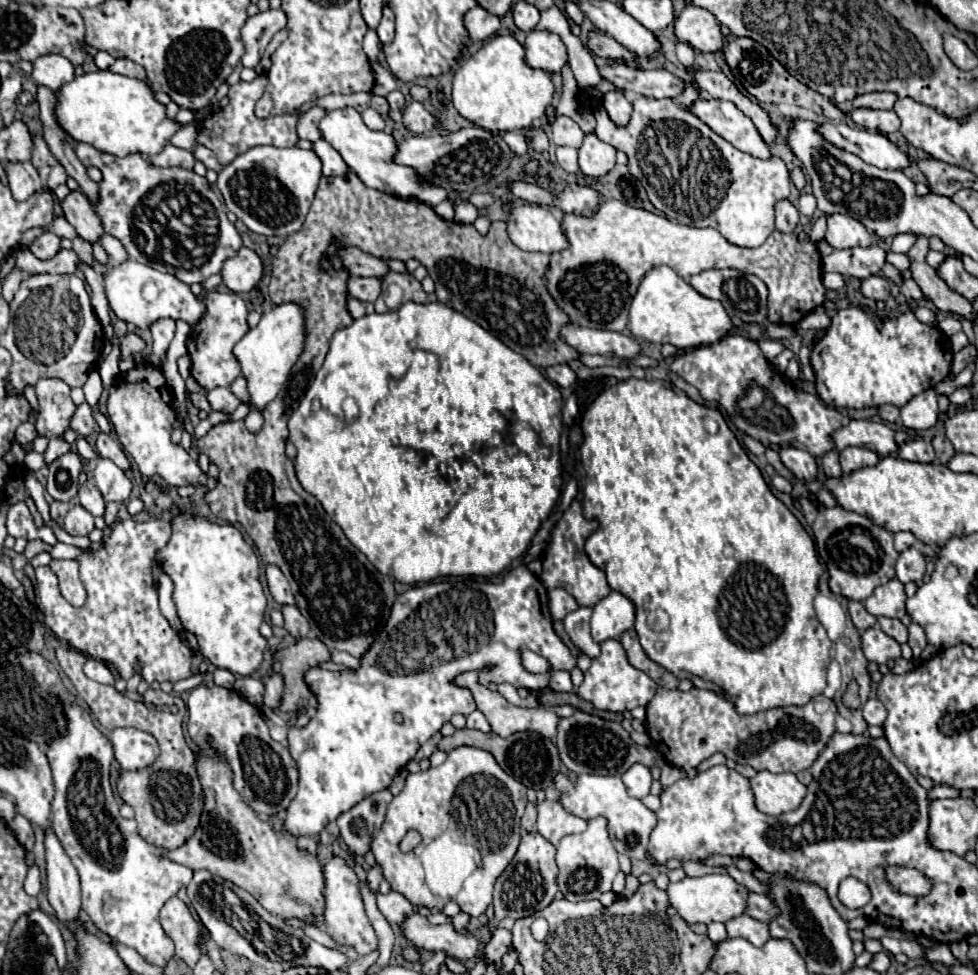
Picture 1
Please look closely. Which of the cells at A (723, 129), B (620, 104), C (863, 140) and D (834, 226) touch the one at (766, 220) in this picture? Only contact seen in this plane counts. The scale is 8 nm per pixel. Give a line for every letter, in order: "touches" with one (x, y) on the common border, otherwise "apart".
A: touches (726, 139)
B: touches (614, 122)
C: apart
D: apart

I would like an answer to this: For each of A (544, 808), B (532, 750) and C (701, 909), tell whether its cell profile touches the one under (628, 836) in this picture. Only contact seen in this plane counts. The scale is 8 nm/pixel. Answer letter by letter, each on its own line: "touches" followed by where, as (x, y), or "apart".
A: touches (571, 813)
B: touches (554, 776)
C: apart

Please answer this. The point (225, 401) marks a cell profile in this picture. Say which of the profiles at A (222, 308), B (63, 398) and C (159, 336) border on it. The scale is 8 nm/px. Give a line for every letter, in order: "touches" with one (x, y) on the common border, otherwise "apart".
A: touches (217, 387)
B: apart
C: apart

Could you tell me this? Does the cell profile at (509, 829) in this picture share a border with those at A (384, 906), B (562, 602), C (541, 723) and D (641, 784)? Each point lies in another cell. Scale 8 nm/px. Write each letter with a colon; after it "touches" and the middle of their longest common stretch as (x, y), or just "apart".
A: touches (405, 896)
B: apart
C: apart
D: apart

